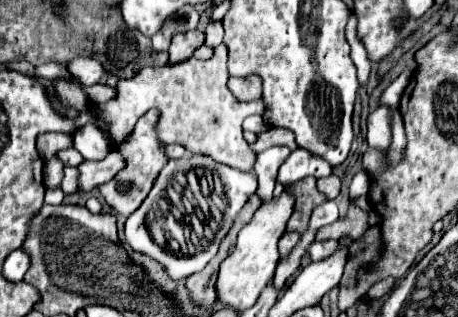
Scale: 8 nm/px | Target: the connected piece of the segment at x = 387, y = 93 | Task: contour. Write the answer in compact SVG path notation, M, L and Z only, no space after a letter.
M413 71L401 73L399 77L381 93L379 103L381 103L381 105L387 105L387 107L397 107L397 105L399 105L399 99L401 99L401 93L403 93L403 89L409 84L412 74Z

